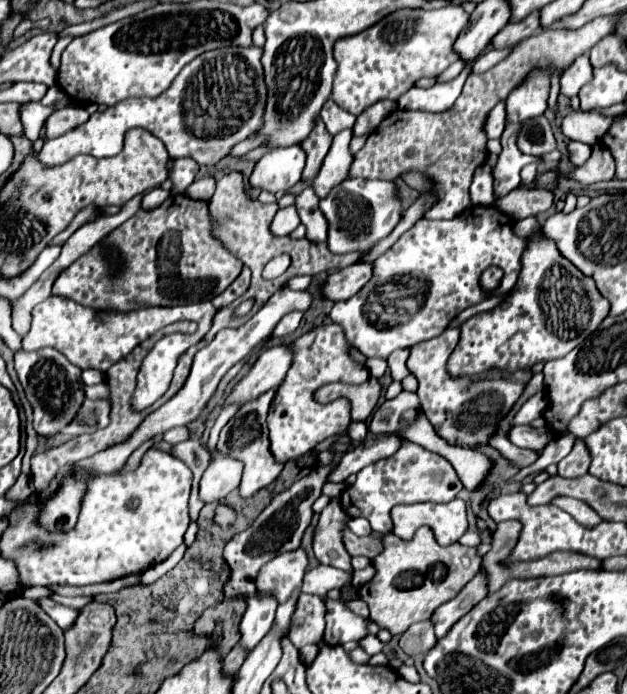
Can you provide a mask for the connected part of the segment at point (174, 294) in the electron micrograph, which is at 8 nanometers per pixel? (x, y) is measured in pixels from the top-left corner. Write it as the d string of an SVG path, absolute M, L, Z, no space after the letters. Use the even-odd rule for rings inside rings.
M170 194L158 208L138 210L66 268L56 278L52 294L72 298L94 310L130 312L146 306L180 306L216 298L238 278L242 266L242 260L214 238L208 202ZM182 246L188 248L182 252ZM106 252L118 252L118 258L124 260L126 272L122 276L110 276Z

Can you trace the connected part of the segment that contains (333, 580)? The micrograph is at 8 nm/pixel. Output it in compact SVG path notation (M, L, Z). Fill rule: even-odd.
M316 566L304 576L302 592L306 594L316 594L316 596L326 596L326 592L332 589L341 589L351 576L338 568L331 566Z

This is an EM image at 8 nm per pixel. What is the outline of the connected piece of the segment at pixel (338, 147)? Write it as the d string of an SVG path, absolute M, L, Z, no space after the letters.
M342 130L334 136L330 152L326 154L324 164L312 182L312 188L320 198L324 198L330 192L330 188L340 184L348 176L354 158L350 152L350 140L352 140L352 130Z

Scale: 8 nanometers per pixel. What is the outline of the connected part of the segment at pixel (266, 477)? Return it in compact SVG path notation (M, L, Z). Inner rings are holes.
M272 388L268 392L264 392L262 396L246 402L236 416L222 428L220 432L220 440L218 440L218 450L220 452L228 452L232 458L242 460L244 462L244 476L240 482L240 496L242 498L250 498L252 494L256 494L260 488L268 486L270 482L274 482L278 478L278 474L282 472L282 466L274 460L272 452L270 452L270 440L268 440L268 426L266 426L266 416L270 410L270 402L274 398L278 388Z

